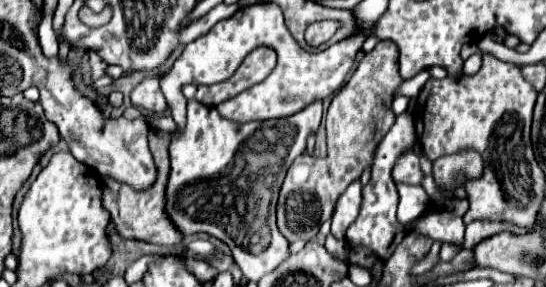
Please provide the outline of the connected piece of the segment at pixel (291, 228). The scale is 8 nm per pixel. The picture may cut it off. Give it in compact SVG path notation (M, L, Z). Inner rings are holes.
M380 41L370 53L362 57L354 75L336 93L326 113L326 133L330 143L328 157L314 159L306 153L296 157L280 189L276 219L280 233L290 243L296 239L310 241L312 237L316 237L320 225L330 217L336 199L354 179L362 175L366 165L372 165L378 143L394 125L396 117L392 115L390 105L400 83L402 79L398 75L398 47L390 47L390 41Z

